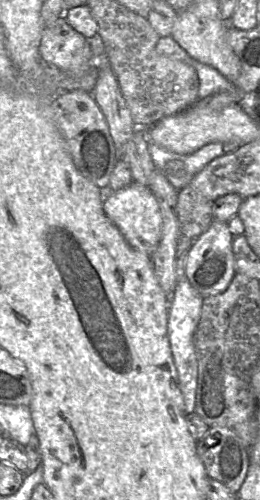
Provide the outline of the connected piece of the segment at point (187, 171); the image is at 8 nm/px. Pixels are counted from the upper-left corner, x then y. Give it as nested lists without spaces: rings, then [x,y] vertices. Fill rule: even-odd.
[[[149,142],[150,156],[156,166],[178,190],[188,186],[195,175],[225,152],[221,142],[209,143],[192,154],[182,155]]]

